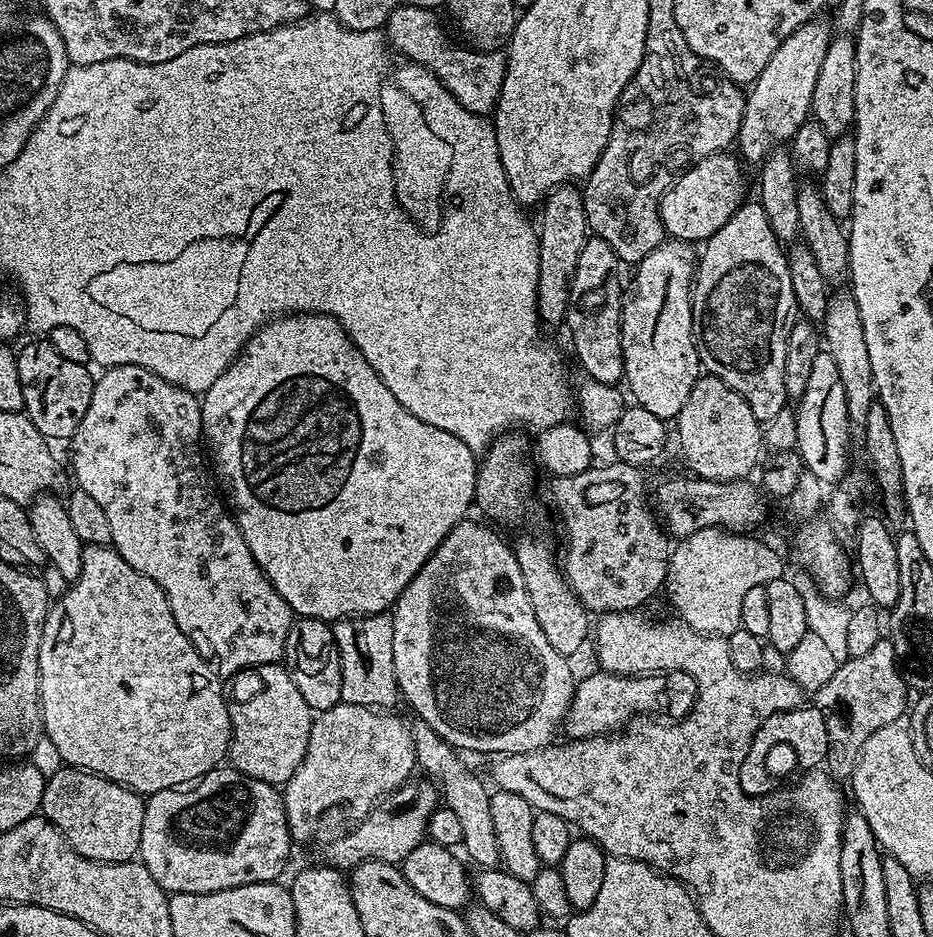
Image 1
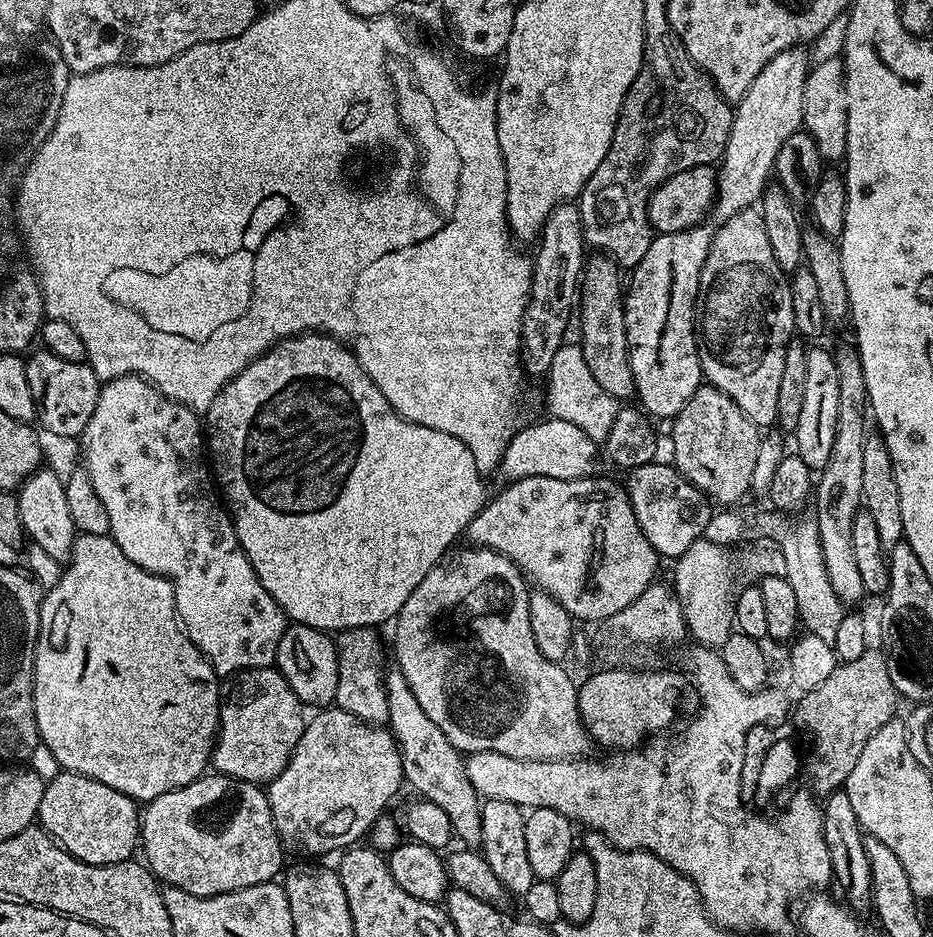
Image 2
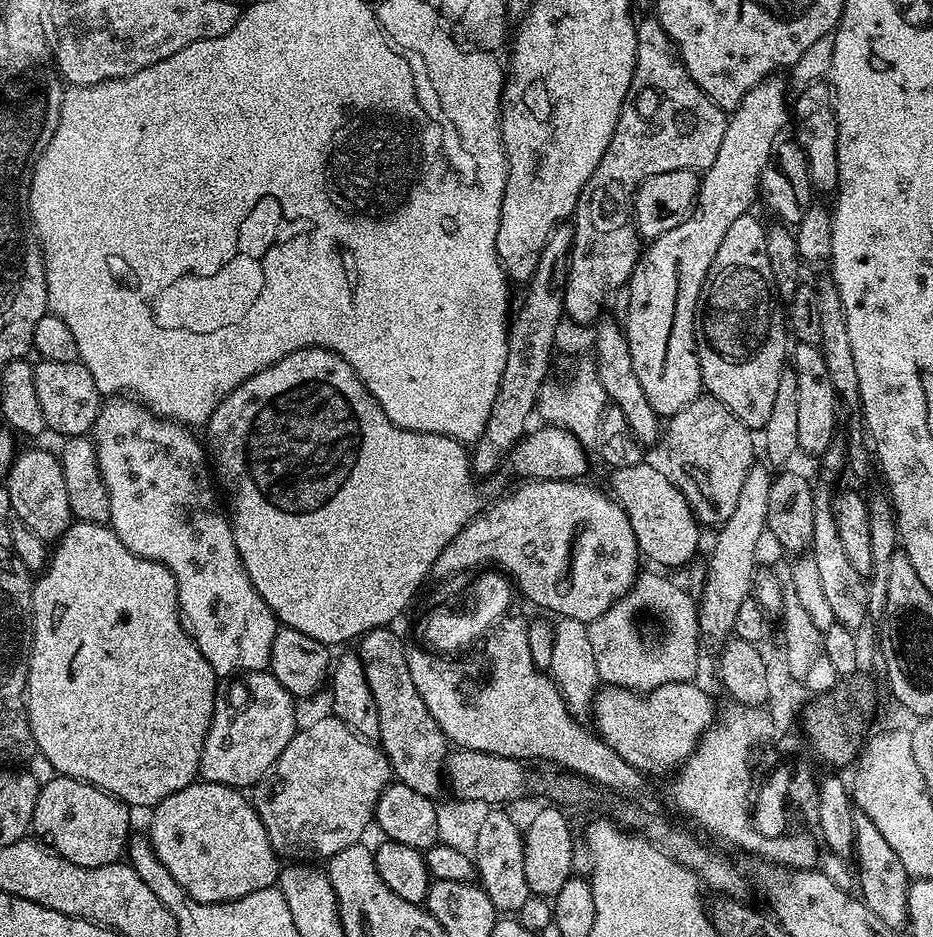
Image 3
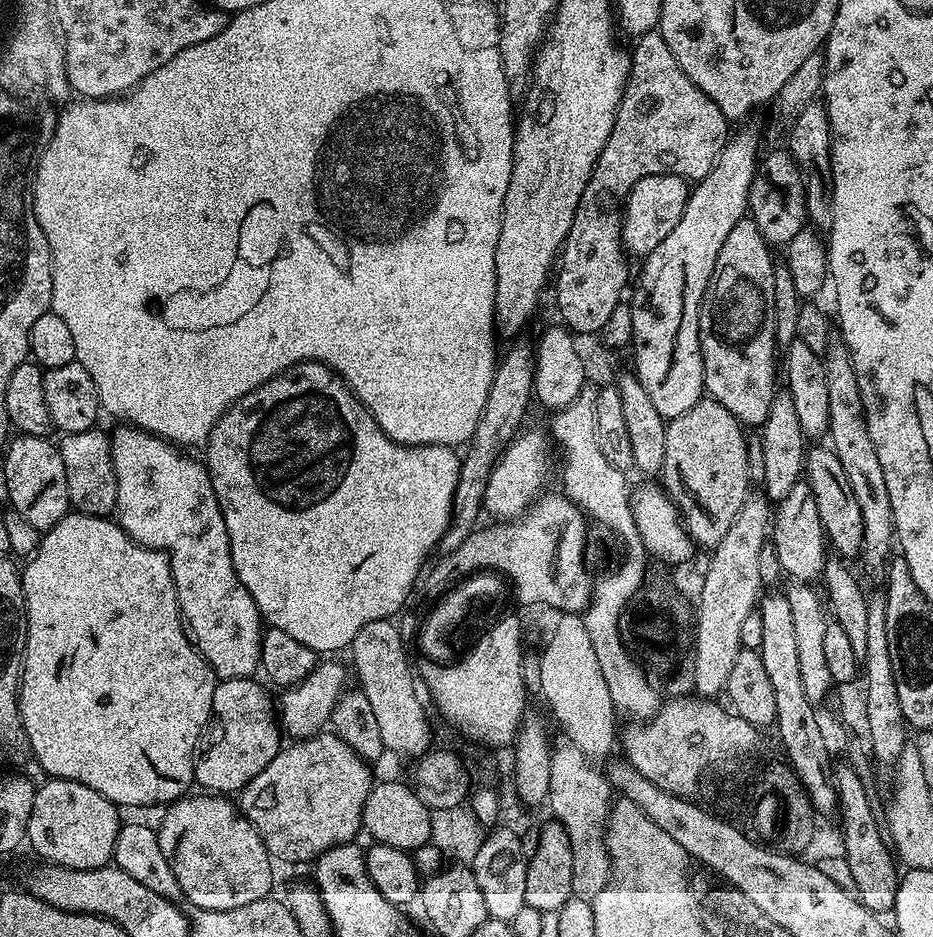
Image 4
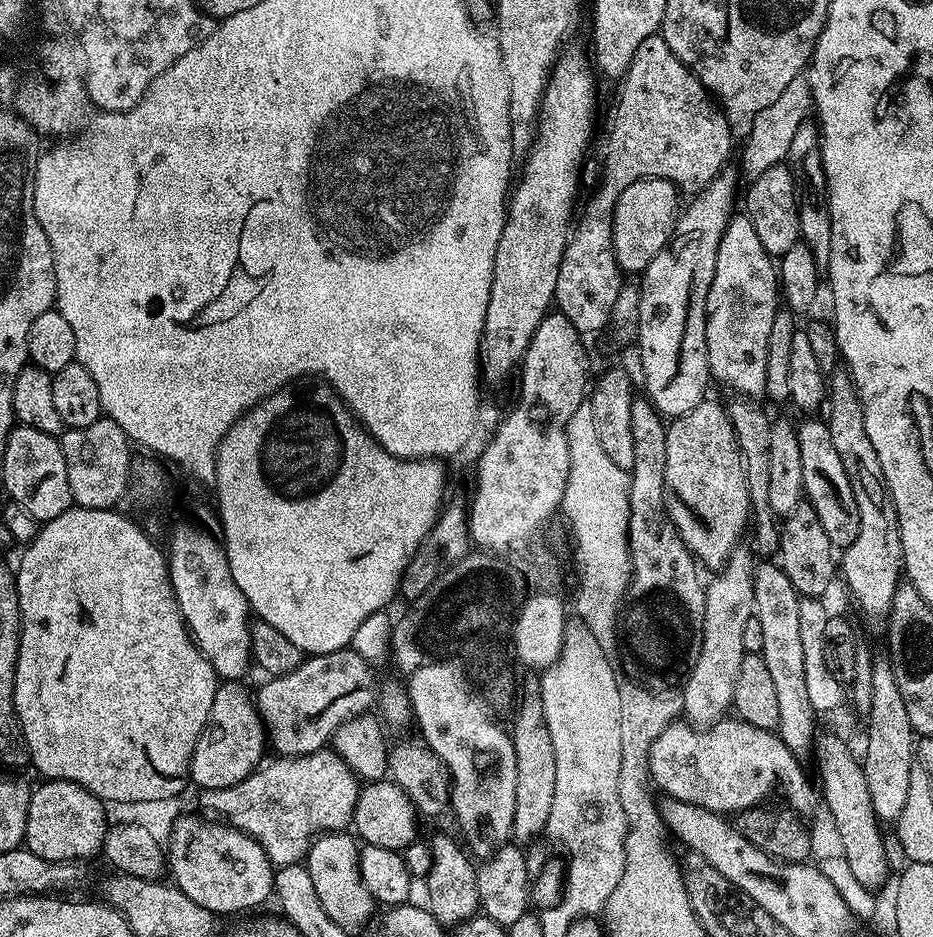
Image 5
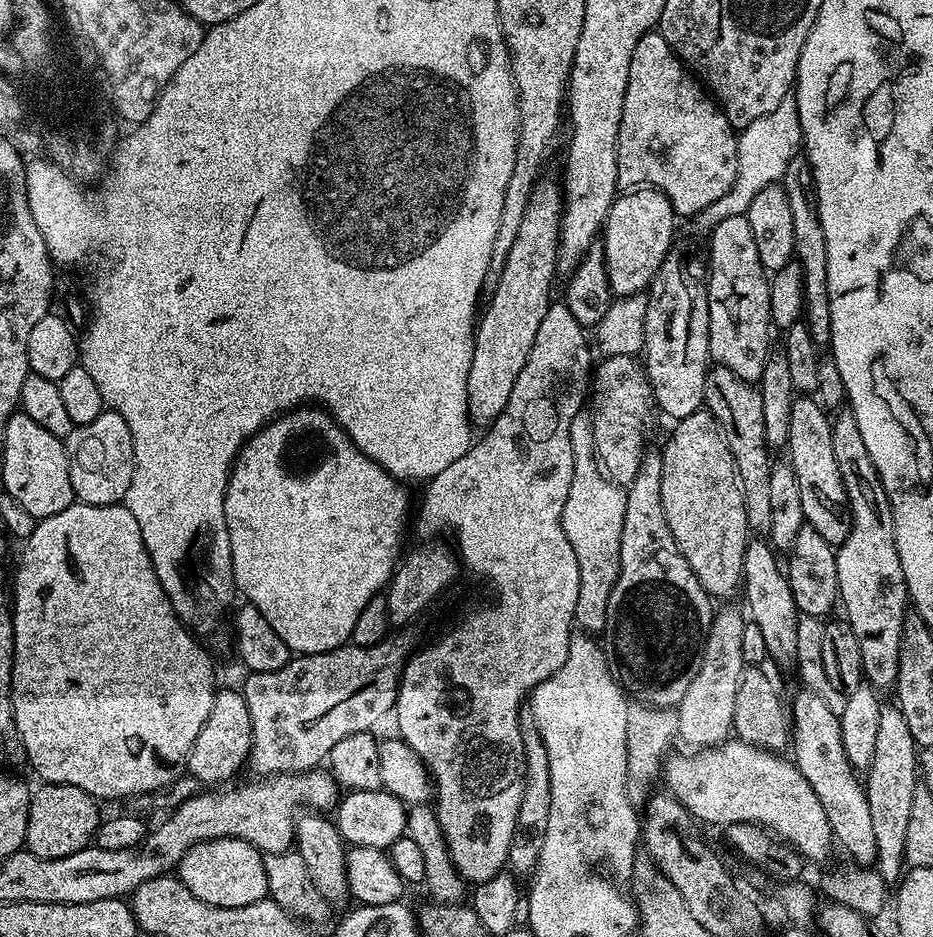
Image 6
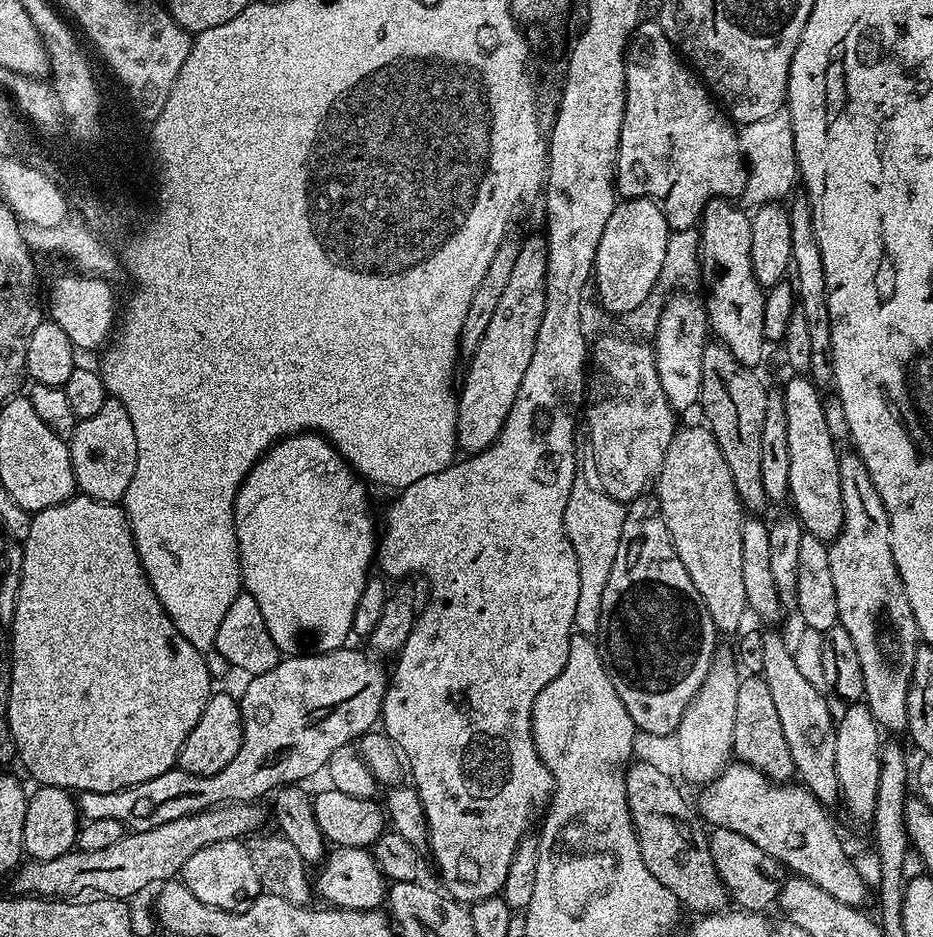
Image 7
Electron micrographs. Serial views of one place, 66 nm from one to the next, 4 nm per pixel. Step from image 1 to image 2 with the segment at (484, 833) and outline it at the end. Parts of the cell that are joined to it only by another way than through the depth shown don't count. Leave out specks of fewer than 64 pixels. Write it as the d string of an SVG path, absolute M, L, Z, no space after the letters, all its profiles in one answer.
M388 670L384 674L386 686L386 706L388 707L387 727L400 747L402 770L407 787L416 791L417 797L434 802L434 806L442 806L450 817L452 831L460 836L465 845L476 846L484 835L484 823L480 817L482 797L474 790L470 778L466 774L465 757L460 749L455 748L434 726L434 721L422 710L418 698L414 698L414 690L410 690L410 682L398 670Z

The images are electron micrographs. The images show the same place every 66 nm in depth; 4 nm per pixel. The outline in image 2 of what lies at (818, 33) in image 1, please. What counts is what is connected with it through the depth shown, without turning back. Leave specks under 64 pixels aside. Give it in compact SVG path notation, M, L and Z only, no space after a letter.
M803 47L782 50L782 54L774 54L774 58L762 66L762 74L758 74L758 78L750 82L746 94L735 101L730 138L718 161L716 200L710 213L713 225L725 224L743 208L759 205L764 189L773 179L782 142L786 142L790 134L801 131L802 90L806 87L809 71L810 57Z

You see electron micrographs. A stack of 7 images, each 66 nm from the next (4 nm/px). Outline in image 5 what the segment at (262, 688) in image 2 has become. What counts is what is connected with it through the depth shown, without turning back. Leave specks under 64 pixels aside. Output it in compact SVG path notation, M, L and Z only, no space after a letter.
M224 682L217 687L214 706L210 706L208 725L202 730L192 755L190 780L197 784L197 789L234 786L261 767L265 759L264 724L260 721L260 711L256 709L253 693L247 692L244 686L240 682Z

